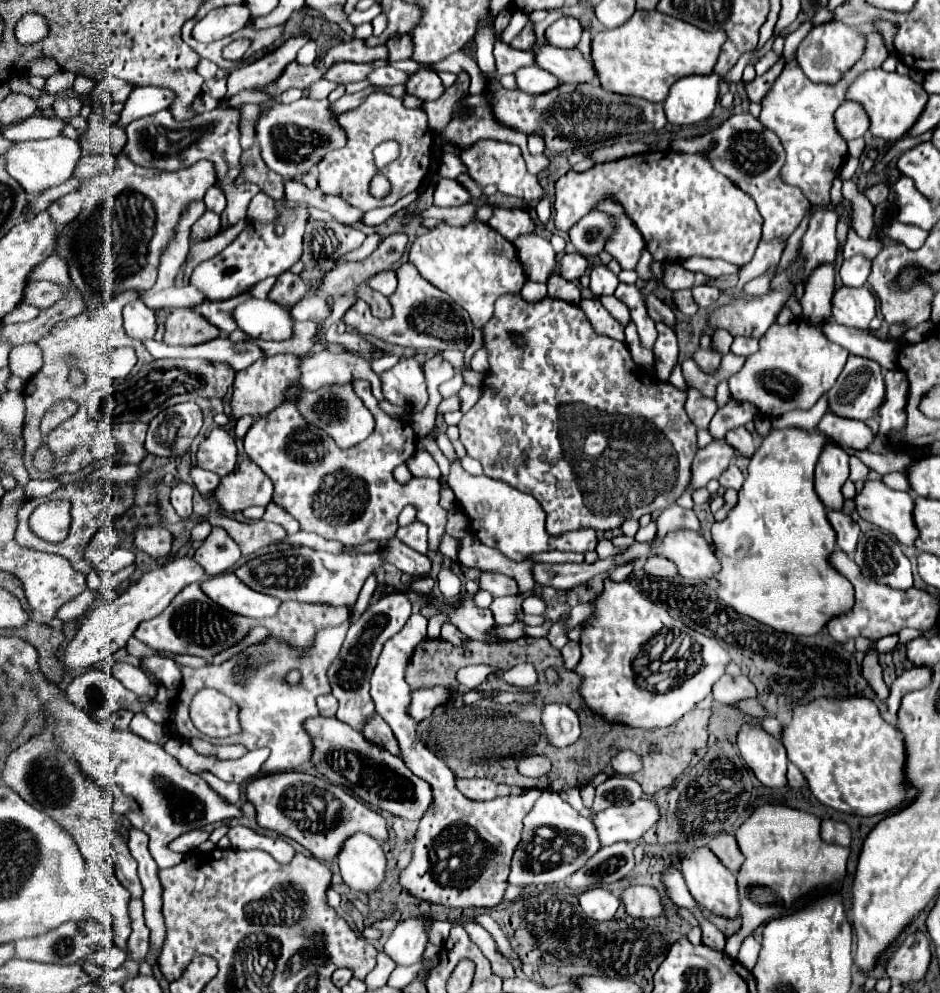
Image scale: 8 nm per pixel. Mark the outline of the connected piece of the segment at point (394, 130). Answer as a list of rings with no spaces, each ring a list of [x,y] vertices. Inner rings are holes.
[[[375,89],[373,93],[367,95],[365,103],[345,111],[335,117],[337,125],[347,133],[347,145],[343,149],[327,153],[323,161],[319,161],[319,187],[323,193],[333,193],[345,197],[351,205],[357,209],[369,211],[375,207],[385,207],[385,205],[395,205],[401,197],[407,193],[413,193],[421,187],[423,177],[427,175],[425,167],[431,163],[431,129],[427,123],[427,113],[423,109],[407,109],[401,99]],[[385,139],[395,139],[401,143],[401,155],[389,163],[383,173],[387,179],[391,179],[391,193],[385,199],[375,199],[369,193],[369,181],[377,173],[375,161],[373,161],[373,149]]]

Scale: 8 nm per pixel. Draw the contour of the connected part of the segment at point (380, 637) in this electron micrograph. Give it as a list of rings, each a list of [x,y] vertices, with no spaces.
[[[407,593],[387,595],[377,605],[367,607],[367,611],[361,615],[361,619],[349,627],[343,649],[329,669],[329,681],[333,687],[333,695],[339,701],[337,719],[345,721],[347,725],[351,725],[357,731],[363,731],[369,717],[375,715],[375,705],[369,695],[369,677],[375,669],[377,657],[383,649],[383,643],[389,637],[393,637],[397,631],[403,629],[409,615],[411,615],[411,599]]]

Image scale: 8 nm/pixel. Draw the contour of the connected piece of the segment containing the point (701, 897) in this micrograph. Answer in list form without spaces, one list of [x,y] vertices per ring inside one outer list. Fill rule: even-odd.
[[[701,847],[697,851],[685,853],[683,863],[681,863],[681,871],[683,871],[683,877],[687,881],[691,895],[695,897],[695,901],[699,905],[703,905],[707,911],[711,911],[713,915],[723,917],[723,919],[737,919],[739,917],[737,877],[735,877],[735,873],[731,873],[727,867],[721,865],[721,861],[711,853],[711,849]]]

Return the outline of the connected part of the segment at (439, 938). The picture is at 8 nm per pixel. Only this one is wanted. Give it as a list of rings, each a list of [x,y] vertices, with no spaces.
[[[435,921],[431,927],[431,933],[429,933],[429,941],[437,946],[442,946],[441,943],[449,937],[449,929],[451,929],[449,921]]]

